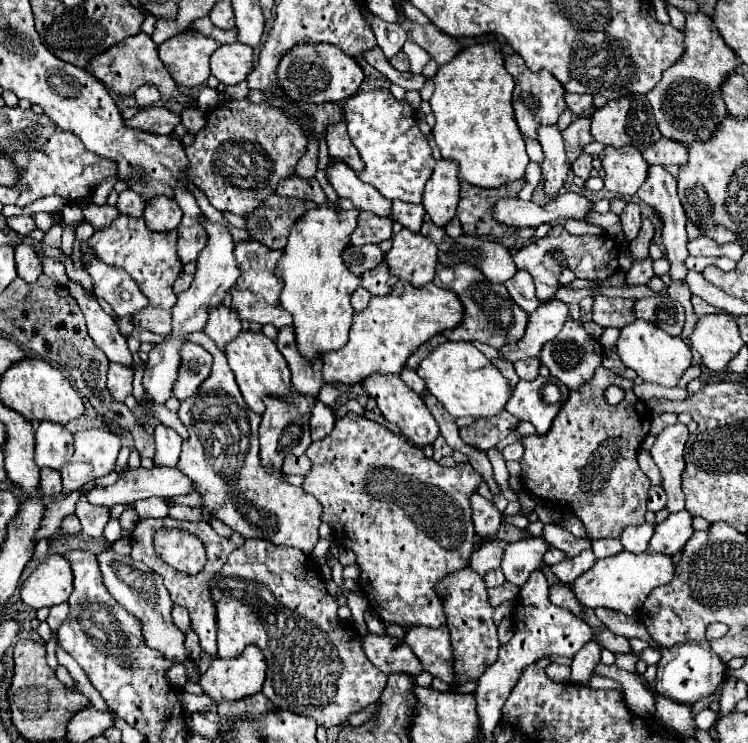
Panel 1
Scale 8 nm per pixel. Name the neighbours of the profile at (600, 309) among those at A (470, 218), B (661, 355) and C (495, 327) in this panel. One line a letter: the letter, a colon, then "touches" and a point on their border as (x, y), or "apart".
A: apart
B: touches (628, 323)
C: apart

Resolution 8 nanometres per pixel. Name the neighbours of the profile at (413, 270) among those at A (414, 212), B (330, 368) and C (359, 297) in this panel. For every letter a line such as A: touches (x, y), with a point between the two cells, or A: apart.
A: touches (409, 229)
B: touches (415, 285)
C: apart

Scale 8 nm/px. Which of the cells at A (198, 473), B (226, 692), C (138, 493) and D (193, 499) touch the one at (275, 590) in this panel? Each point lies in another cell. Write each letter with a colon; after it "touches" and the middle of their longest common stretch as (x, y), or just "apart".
A: touches (280, 544)
B: touches (262, 653)
C: apart
D: apart

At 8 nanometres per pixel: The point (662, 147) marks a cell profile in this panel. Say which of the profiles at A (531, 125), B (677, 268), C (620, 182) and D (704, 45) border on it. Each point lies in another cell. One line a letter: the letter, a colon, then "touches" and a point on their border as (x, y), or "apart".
A: apart
B: touches (657, 162)
C: touches (644, 158)
D: touches (676, 140)

